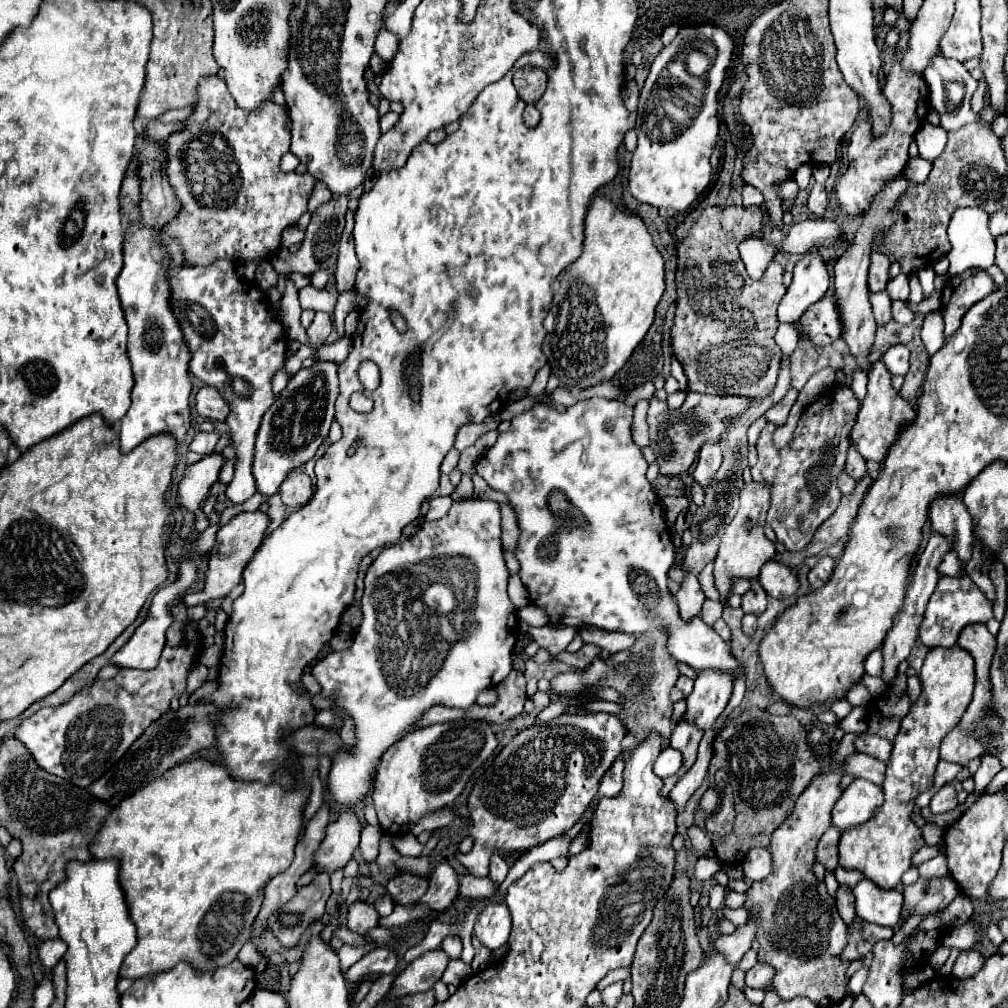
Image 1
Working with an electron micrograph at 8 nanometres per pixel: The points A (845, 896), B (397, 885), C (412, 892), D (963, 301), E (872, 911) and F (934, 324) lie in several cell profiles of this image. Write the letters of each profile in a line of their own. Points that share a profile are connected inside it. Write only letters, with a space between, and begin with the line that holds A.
A
B C
D
E
F

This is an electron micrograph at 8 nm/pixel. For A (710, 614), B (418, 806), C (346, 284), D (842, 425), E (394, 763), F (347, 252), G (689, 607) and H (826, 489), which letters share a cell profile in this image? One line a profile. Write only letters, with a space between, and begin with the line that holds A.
A
B E
C F
D H
G

